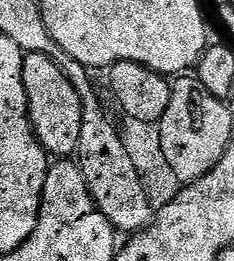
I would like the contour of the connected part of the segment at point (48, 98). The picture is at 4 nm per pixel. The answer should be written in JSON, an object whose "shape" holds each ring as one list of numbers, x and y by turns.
{"shape":[[44,54,25,55,23,80,28,96,30,122,34,126,38,139,42,141,43,146,51,155,73,155,78,149,80,140,83,95,76,92,71,81,57,66,56,60]]}

